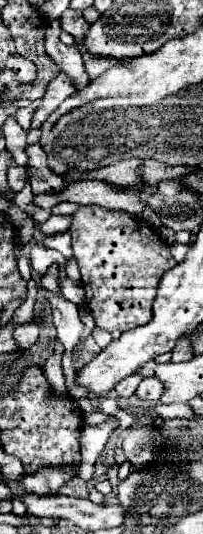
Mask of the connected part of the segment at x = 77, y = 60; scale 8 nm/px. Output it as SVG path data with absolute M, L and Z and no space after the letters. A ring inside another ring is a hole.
M50 21L46 27L46 37L44 37L44 47L48 57L60 67L60 71L64 71L66 75L70 75L76 83L76 89L82 89L90 83L88 73L84 69L82 63L82 55L78 51L78 47L66 47L60 41L60 23L58 21Z

